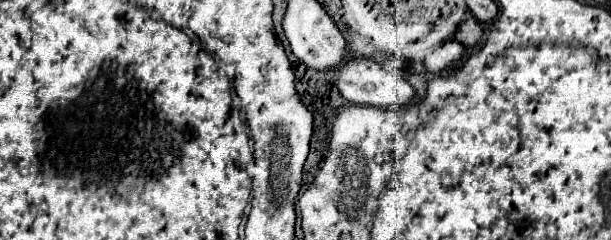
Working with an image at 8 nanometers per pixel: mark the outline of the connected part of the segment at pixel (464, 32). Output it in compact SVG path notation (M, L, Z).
M470 18L470 20L462 22L462 26L458 28L458 32L456 32L456 40L458 40L464 48L472 50L472 48L476 48L478 42L482 40L482 34L484 34L484 32L482 32L480 22L478 22L476 18Z

